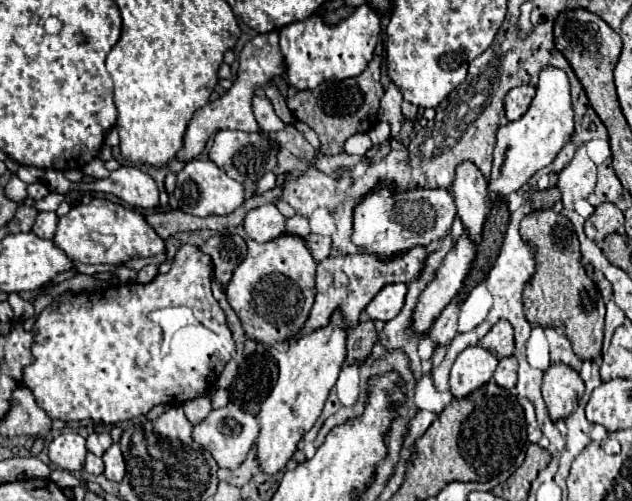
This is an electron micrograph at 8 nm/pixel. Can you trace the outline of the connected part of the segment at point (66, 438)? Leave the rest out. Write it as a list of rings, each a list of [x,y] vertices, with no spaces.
[[[60,433],[48,447],[50,461],[70,473],[80,473],[86,459],[86,439],[78,433]]]

